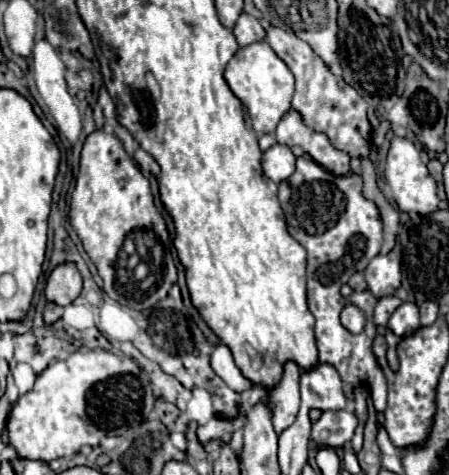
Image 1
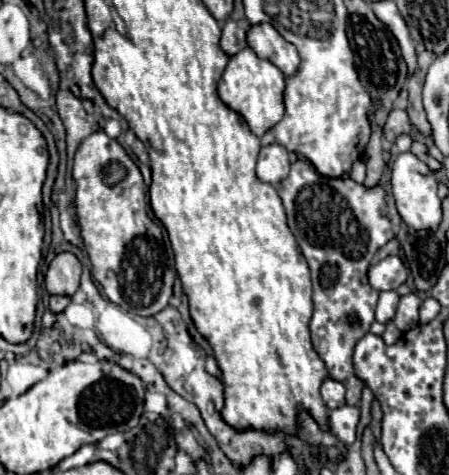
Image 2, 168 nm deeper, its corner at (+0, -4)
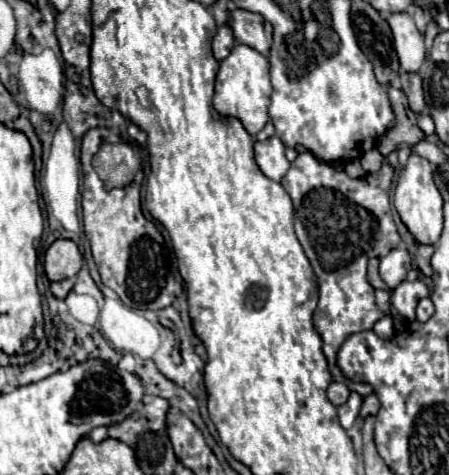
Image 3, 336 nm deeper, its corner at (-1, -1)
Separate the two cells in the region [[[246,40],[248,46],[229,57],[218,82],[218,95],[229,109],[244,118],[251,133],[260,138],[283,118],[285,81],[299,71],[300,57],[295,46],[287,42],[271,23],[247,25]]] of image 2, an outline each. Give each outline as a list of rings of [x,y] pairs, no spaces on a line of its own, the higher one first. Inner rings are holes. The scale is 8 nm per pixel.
[[[271,23],[247,25],[246,40],[252,51],[261,59],[273,63],[286,78],[299,71],[300,57],[297,49]]]
[[[247,46],[229,57],[221,80],[218,82],[218,95],[229,109],[233,109],[244,118],[251,133],[260,138],[283,118],[285,81],[285,74],[278,67],[261,59],[251,47]]]

